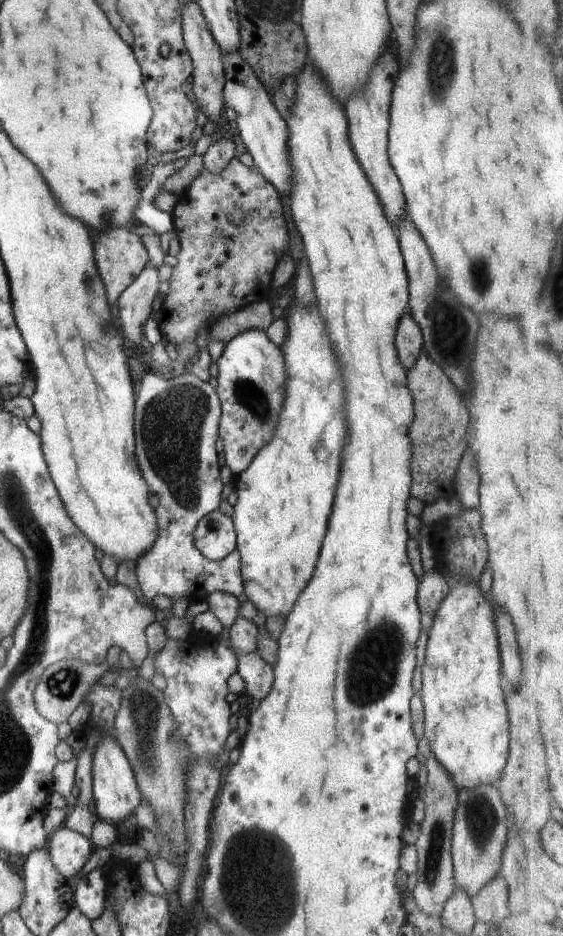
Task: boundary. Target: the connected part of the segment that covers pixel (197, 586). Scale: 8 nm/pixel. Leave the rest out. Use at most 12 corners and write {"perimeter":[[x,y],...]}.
{"perimeter":[[140,380],[136,462],[156,542],[135,564],[148,600],[244,595],[237,550],[193,532],[222,500],[216,389]]}

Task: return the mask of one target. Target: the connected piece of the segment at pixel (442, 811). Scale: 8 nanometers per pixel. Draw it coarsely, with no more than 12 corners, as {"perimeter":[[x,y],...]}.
{"perimeter":[[436,762],[424,820],[413,844],[417,884],[411,898],[441,918],[455,889],[451,842],[458,790]]}

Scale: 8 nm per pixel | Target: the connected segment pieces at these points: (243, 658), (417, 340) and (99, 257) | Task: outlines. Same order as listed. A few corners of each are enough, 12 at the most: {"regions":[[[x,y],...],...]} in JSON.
{"regions":[[[258,652],[240,654],[237,672],[251,699],[264,700],[272,666]],[[402,314],[394,346],[401,366],[412,370],[423,349],[420,326]],[[128,228],[93,233],[110,307],[149,256]]]}

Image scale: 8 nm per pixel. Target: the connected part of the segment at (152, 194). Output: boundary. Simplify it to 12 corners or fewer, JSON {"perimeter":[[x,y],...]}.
{"perimeter":[[158,182],[142,187],[132,214],[140,224],[160,235],[172,231],[171,213],[154,206]]}

